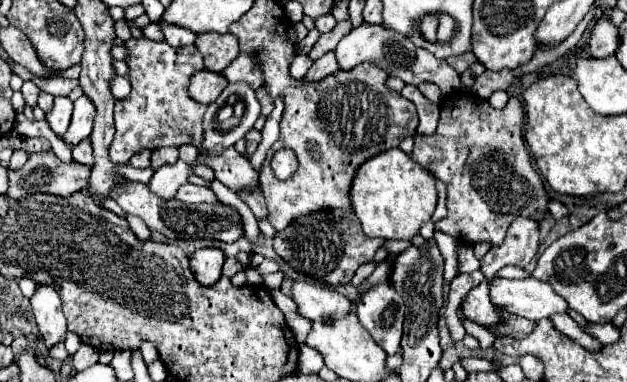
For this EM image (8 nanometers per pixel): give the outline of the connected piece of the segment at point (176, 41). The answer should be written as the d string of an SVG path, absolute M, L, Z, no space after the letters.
M158 23L162 33L164 33L164 41L170 43L172 47L184 47L184 45L192 45L196 39L196 33L184 29L184 27L176 27L170 23Z

